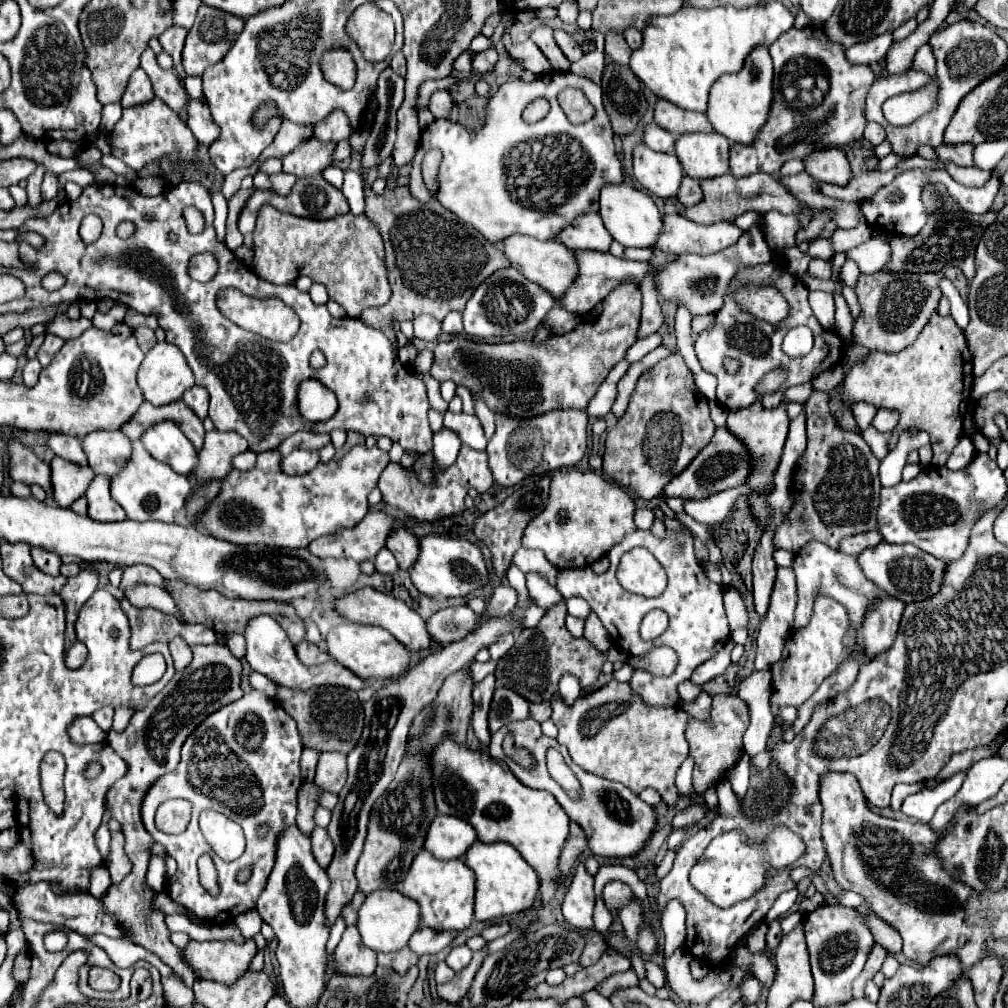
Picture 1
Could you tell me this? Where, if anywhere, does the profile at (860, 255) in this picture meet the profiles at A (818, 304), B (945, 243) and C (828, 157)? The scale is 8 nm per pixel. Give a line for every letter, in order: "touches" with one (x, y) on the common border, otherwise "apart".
A: apart
B: touches (891, 253)
C: apart

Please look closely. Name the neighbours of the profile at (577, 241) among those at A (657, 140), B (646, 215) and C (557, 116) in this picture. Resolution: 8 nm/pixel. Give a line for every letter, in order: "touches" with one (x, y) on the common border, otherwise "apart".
A: apart
B: touches (604, 226)
C: touches (575, 219)

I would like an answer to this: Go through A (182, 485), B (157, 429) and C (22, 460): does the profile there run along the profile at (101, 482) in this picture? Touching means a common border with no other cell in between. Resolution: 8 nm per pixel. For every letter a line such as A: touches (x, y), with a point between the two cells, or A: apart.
A: touches (114, 499)
B: apart
C: apart

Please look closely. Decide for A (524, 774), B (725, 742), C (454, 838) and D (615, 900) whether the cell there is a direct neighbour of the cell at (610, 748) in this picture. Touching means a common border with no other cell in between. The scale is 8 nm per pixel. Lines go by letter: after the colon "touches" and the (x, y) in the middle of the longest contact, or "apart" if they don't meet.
A: touches (591, 771)
B: touches (686, 737)
C: apart
D: apart

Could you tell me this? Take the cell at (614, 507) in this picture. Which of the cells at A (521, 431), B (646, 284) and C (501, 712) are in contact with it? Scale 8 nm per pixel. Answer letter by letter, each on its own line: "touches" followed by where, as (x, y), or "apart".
A: touches (561, 469)
B: apart
C: apart

